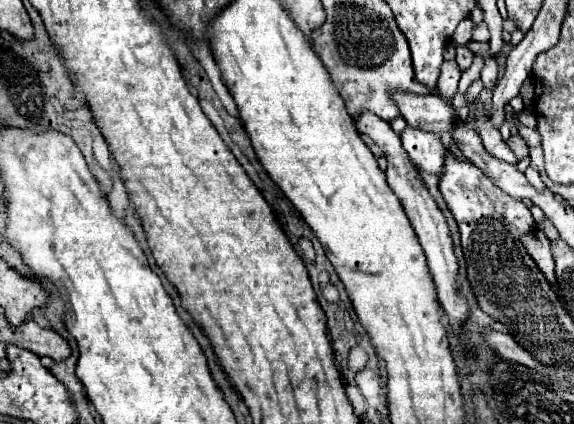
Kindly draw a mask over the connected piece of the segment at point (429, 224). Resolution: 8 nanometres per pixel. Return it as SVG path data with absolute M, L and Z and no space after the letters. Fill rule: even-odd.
M362 112L356 120L356 130L360 134L366 134L370 136L384 152L386 160L388 160L388 170L386 170L386 178L388 178L388 186L394 190L394 194L400 198L402 206L404 206L404 212L412 224L412 228L416 230L416 236L426 252L426 258L428 258L428 266L430 266L430 272L432 272L432 278L436 282L436 288L438 288L438 300L450 320L450 328L452 328L452 334L454 336L460 336L462 334L462 328L464 328L464 322L468 320L470 316L470 306L464 298L464 294L460 292L460 284L456 280L458 276L458 270L460 270L460 264L458 264L458 258L454 254L454 244L452 244L452 236L450 236L450 228L446 224L446 218L444 214L440 212L438 204L434 202L434 198L430 196L426 184L422 182L416 166L410 162L408 154L404 152L402 144L400 144L400 136L390 128L388 122L384 122L380 116L374 116L372 112Z

